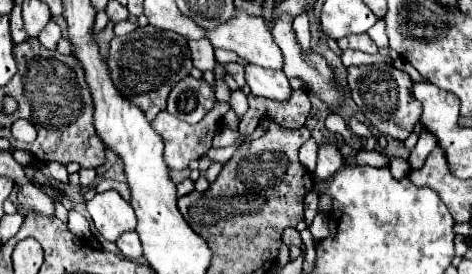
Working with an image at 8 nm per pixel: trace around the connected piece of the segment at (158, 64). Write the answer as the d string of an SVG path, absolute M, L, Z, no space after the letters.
M147 25L139 27L127 37L111 39L107 67L113 85L145 113L147 121L153 121L157 113L165 109L169 91L175 87L175 83L189 75L193 63L189 59L189 47L185 37L175 35L173 31L161 31L153 25Z

